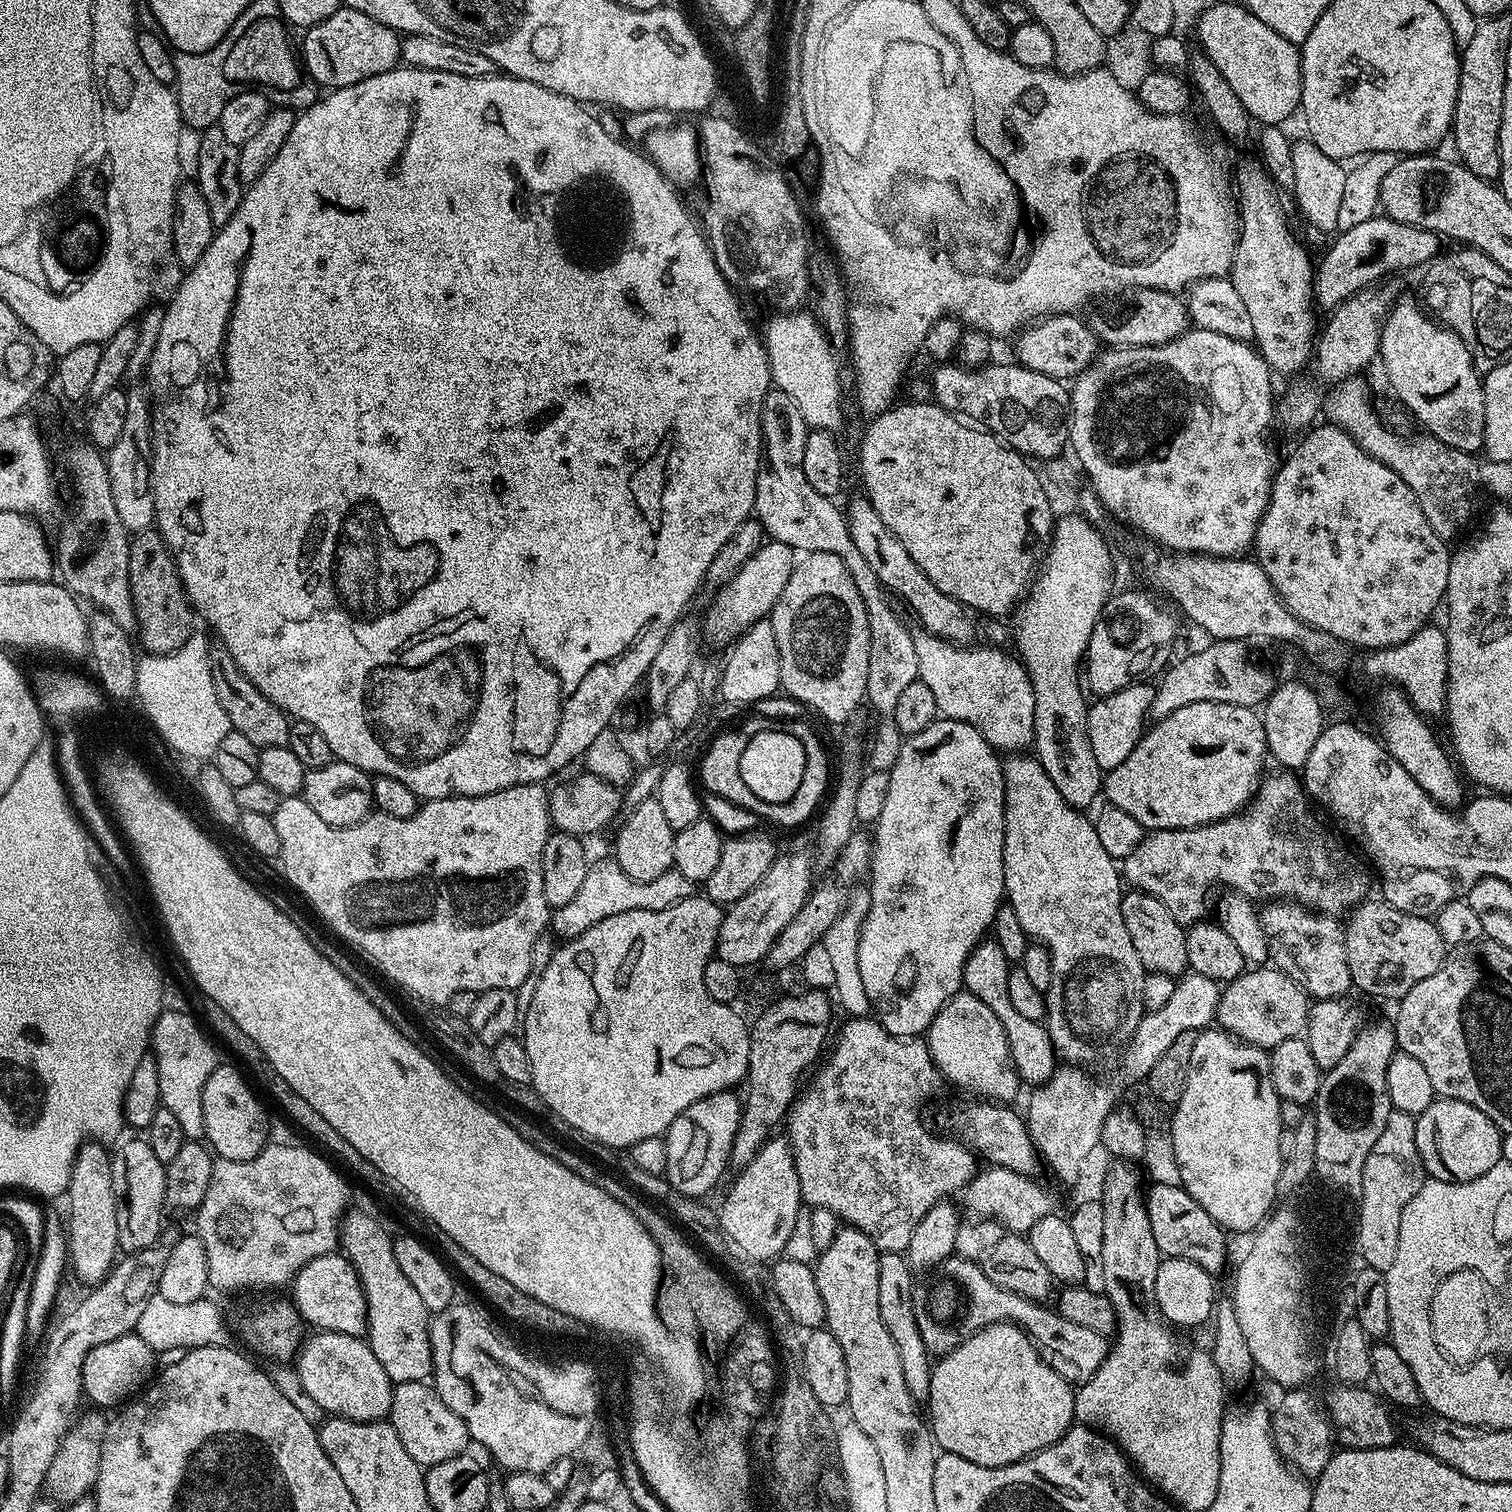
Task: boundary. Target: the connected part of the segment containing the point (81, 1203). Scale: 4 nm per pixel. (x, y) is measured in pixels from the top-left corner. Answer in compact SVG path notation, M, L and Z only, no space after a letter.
M100 1142L81 1144L76 1152L76 1161L70 1174L70 1182L66 1193L68 1200L68 1216L66 1212L66 1235L68 1237L68 1259L70 1268L76 1271L76 1276L84 1286L95 1286L107 1278L112 1271L112 1265L118 1259L120 1243L118 1242L118 1214L114 1202L114 1174L112 1173L112 1156L105 1145Z

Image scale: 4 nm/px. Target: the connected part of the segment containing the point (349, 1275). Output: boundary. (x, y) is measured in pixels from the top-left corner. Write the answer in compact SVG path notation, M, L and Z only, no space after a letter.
M331 1252L314 1262L306 1262L291 1281L291 1299L300 1311L300 1319L305 1325L313 1324L313 1329L322 1332L337 1332L363 1337L368 1330L368 1307L364 1291L360 1286L354 1266L343 1254Z

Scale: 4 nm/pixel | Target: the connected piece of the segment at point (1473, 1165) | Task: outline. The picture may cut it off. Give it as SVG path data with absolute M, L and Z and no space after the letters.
M1437 1098L1422 1110L1422 1114L1416 1117L1416 1145L1425 1173L1433 1180L1445 1180L1451 1184L1482 1178L1490 1166L1501 1163L1500 1127L1490 1122L1482 1110L1457 1100Z

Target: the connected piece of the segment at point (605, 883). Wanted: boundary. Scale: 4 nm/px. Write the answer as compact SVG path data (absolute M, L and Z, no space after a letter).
M615 858L593 859L586 870L586 879L574 893L574 898L551 913L550 932L560 942L576 940L583 932L590 930L590 926L598 926L598 922L614 914L622 914L626 910L662 910L693 895L693 892L692 881L682 878L682 874L675 870L662 874L662 878L654 878L654 882L634 882L634 878L630 878L630 874L618 866Z

